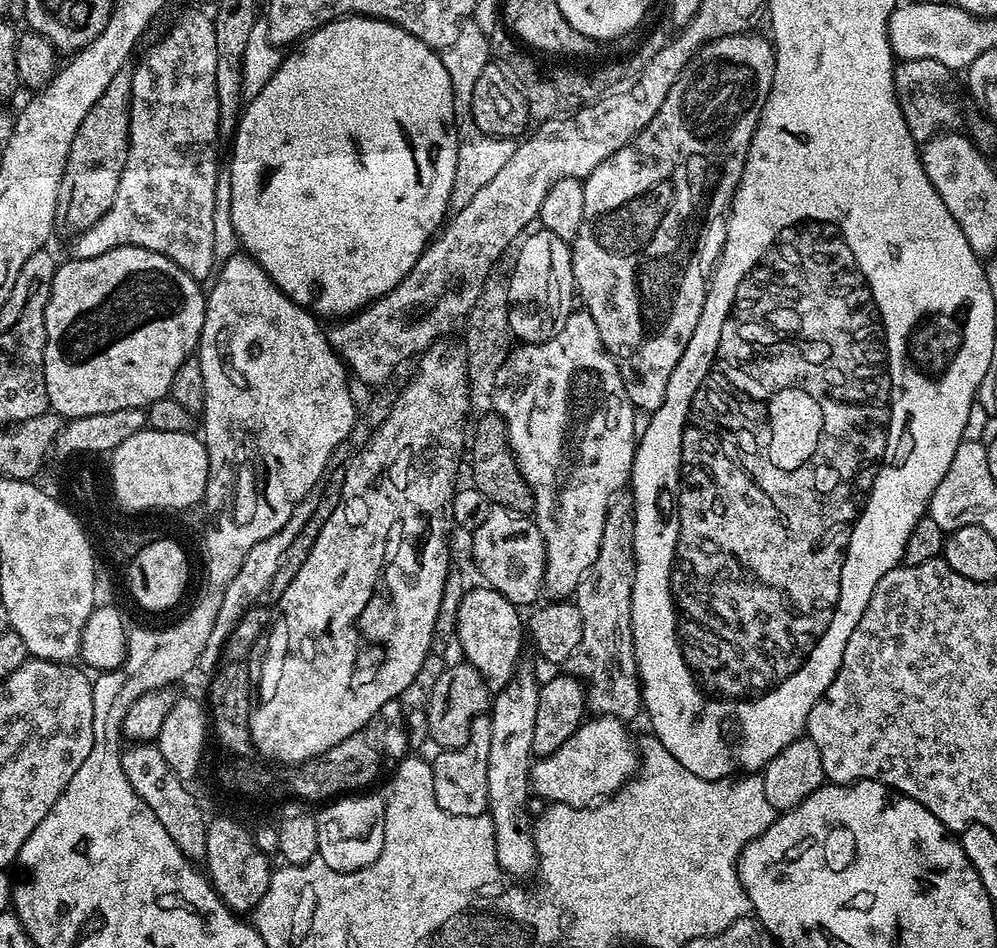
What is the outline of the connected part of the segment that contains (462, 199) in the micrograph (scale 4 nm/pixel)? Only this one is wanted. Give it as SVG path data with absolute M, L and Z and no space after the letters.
M465 22L458 30L458 38L448 48L443 49L446 74L450 74L450 86L454 86L454 118L456 133L460 135L458 142L458 166L454 166L454 188L450 190L449 209L455 210L466 206L470 198L478 195L478 190L506 166L506 161L514 155L518 144L515 139L500 139L480 133L471 114L471 99L474 86L483 67L490 62L490 45L486 33L478 30L475 22Z

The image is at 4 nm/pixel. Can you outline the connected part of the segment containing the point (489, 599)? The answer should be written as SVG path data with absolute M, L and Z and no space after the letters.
M487 586L472 588L456 608L456 640L464 651L463 659L478 669L489 689L506 687L518 671L520 647L526 644L526 628L517 605L511 604L500 592Z

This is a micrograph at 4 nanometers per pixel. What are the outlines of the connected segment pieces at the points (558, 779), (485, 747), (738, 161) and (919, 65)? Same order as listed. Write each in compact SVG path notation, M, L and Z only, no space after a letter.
M603 714L583 721L577 730L549 756L539 757L528 770L528 783L531 791L542 797L545 802L565 804L571 808L589 807L617 792L633 779L638 764L638 748L634 736L627 732L627 725L615 716Z
M481 714L474 718L474 722L470 726L470 738L466 742L466 746L454 748L451 750L440 750L435 753L436 757L431 757L432 773L434 774L434 798L438 802L438 806L442 810L446 810L446 814L458 814L462 818L470 818L471 816L482 816L488 811L488 791L486 790L486 766L490 762L490 715Z
M741 34L718 38L702 46L699 52L695 52L689 58L686 70L682 70L680 80L674 82L674 86L670 86L662 106L658 106L658 114L654 114L652 121L643 125L631 142L622 145L614 154L610 154L610 158L603 160L583 181L582 222L578 226L578 234L570 241L574 288L578 293L579 303L580 300L584 303L581 304L583 311L588 312L590 318L594 318L594 326L598 326L598 334L604 343L604 350L612 355L612 360L618 366L618 374L622 378L626 398L633 408L644 414L654 413L662 406L666 398L666 386L670 382L670 374L674 374L674 366L678 366L678 358L682 358L682 350L686 350L694 334L694 326L698 326L698 318L702 318L702 306L706 302L708 282L712 279L712 270L726 242L728 211L732 208L732 199L742 178L746 154L750 150L750 142L754 138L754 130L762 114L762 106L774 82L776 50L772 46L772 41L767 35L752 35Z
M930 58L902 60L896 66L896 97L902 110L902 118L906 118L906 126L917 142L927 142L933 136L951 129L952 124L960 116L960 108L952 101L952 92L948 83L953 73L942 62L934 62Z

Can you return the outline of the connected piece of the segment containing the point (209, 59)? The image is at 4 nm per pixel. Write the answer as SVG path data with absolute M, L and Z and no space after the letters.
M182 13L168 36L138 60L132 68L132 103L128 105L128 157L114 202L94 226L71 237L67 255L85 260L115 248L145 248L170 258L174 266L204 282L218 264L214 254L218 50L212 16Z

